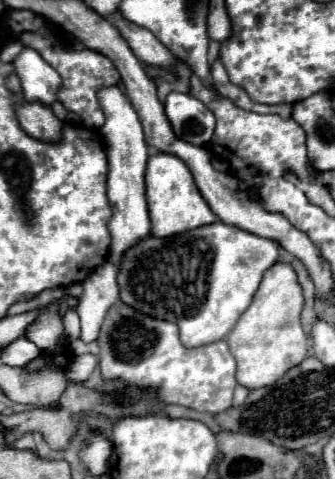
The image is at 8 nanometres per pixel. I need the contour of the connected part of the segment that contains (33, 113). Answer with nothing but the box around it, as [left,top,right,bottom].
[16,101,62,141]

